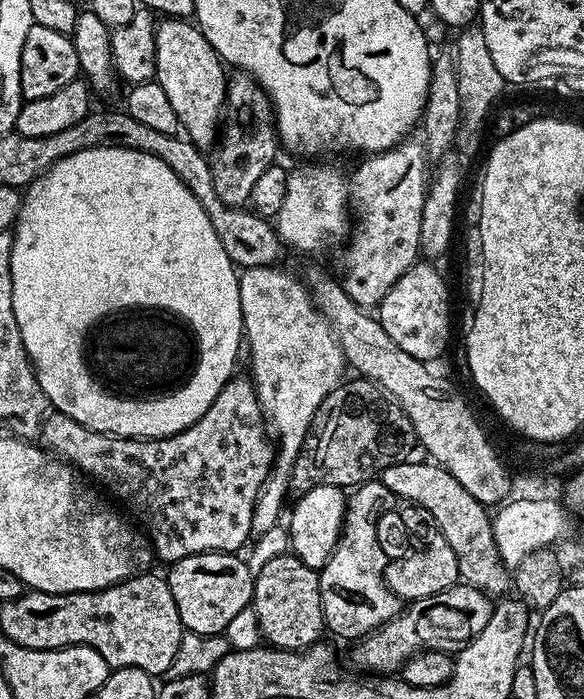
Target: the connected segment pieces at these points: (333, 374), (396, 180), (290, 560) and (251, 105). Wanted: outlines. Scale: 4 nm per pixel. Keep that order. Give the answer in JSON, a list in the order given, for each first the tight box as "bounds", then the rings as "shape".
[{"bounds":[239,266,346,538],"shape":[[[269,266],[245,268],[239,273],[239,278],[240,305],[244,323],[243,339],[246,341],[247,355],[248,352],[252,355],[250,379],[256,390],[256,400],[260,404],[261,413],[270,425],[276,447],[268,481],[262,486],[258,494],[258,502],[254,506],[252,536],[257,538],[281,523],[280,511],[284,508],[284,495],[289,495],[290,492],[292,467],[298,458],[298,450],[306,438],[318,406],[322,406],[326,397],[345,379],[346,361],[340,349],[340,343],[332,333],[332,327],[325,322],[324,316],[313,304],[312,294],[299,275],[291,276],[290,273],[283,272],[280,266]]]},{"bounds":[342,138,430,310],"shape":[[[409,138],[388,152],[364,158],[356,173],[351,173],[350,204],[354,209],[354,231],[344,252],[342,283],[346,294],[365,310],[379,305],[390,286],[394,286],[394,282],[398,282],[398,278],[402,278],[421,255],[422,206],[428,197],[430,183],[428,163],[430,160],[423,143]]]},{"bounds":[251,554,325,652],"shape":[[[294,554],[276,557],[254,576],[251,608],[256,611],[260,635],[273,648],[299,652],[325,635],[319,571]]]},{"bounds":[210,70,278,208],"shape":[[[239,70],[233,71],[228,76],[228,98],[222,121],[222,135],[210,156],[214,190],[218,193],[218,198],[222,202],[226,202],[226,206],[238,208],[247,205],[250,190],[254,190],[254,181],[268,167],[277,163],[276,148],[278,149],[278,137],[276,134],[276,114],[272,110],[272,101],[269,100],[264,89],[253,76]]]}]

